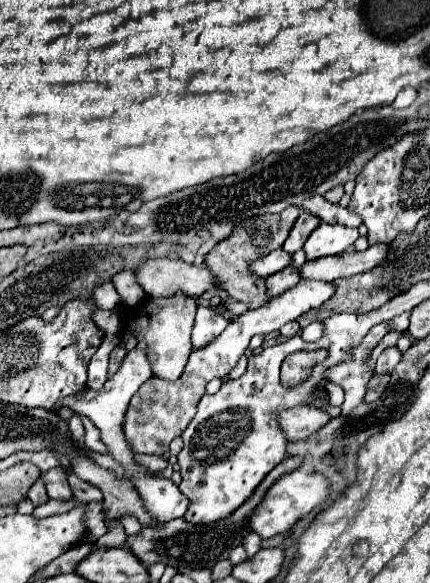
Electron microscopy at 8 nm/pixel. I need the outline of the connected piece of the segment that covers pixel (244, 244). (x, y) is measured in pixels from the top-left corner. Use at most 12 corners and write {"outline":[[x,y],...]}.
{"outline":[[301,208],[255,216],[205,264],[249,308],[271,296],[249,262],[283,246]]}

